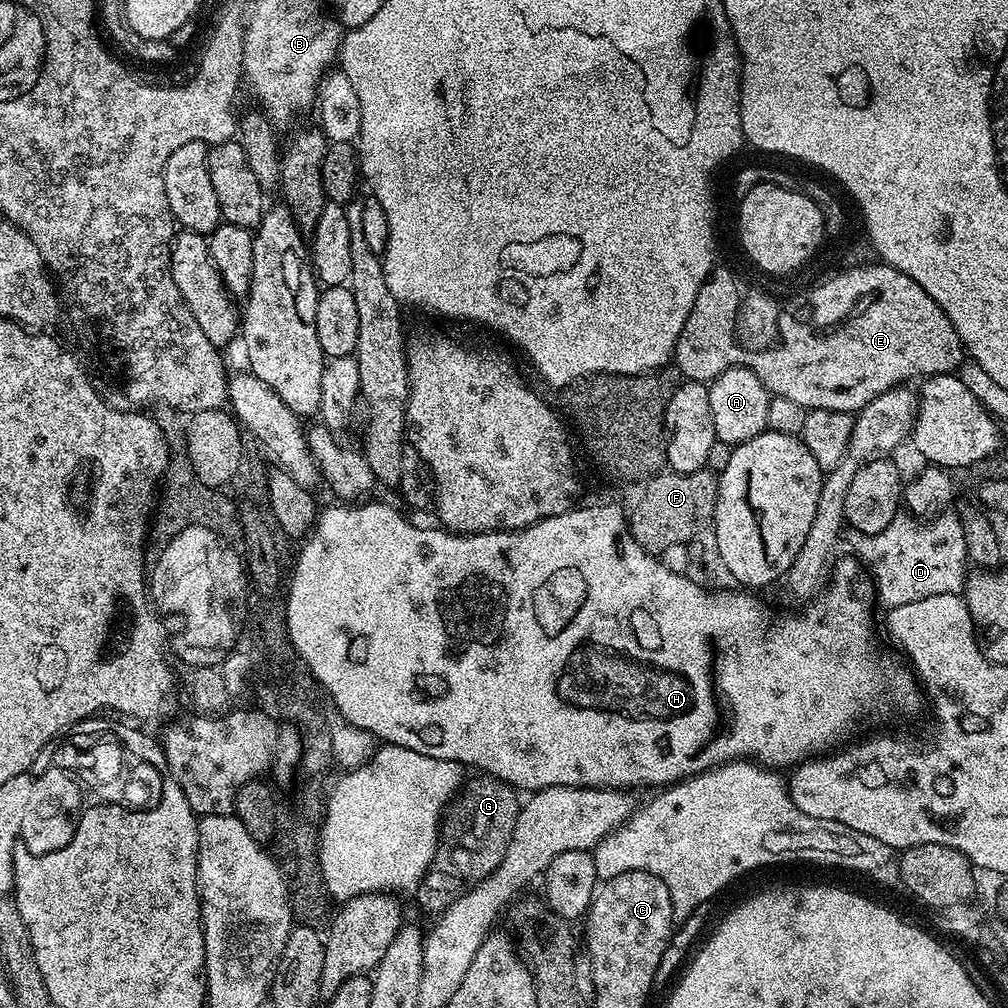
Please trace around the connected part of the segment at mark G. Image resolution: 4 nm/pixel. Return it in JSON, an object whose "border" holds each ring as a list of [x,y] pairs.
{"border":[[[476,774],[465,779],[458,795],[442,816],[442,843],[432,865],[418,885],[420,904],[431,914],[439,914],[469,888],[486,879],[502,862],[506,846],[514,834],[514,822],[522,803],[517,789],[497,776]]]}

